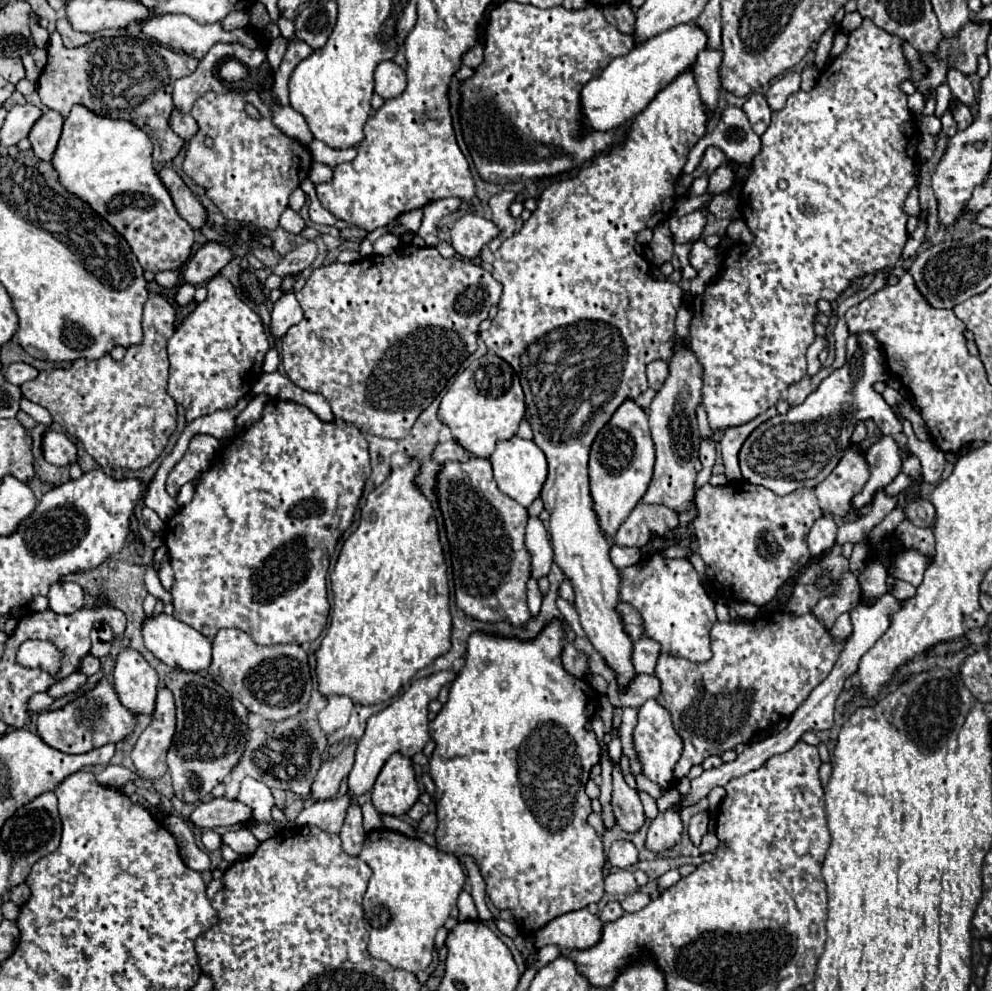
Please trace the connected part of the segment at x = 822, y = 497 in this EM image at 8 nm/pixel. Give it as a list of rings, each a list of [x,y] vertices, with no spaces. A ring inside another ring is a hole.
[[[847,447],[839,465],[827,479],[823,479],[823,483],[813,489],[813,493],[817,495],[819,505],[825,513],[847,517],[857,509],[851,501],[865,487],[869,475],[871,471],[865,455]]]

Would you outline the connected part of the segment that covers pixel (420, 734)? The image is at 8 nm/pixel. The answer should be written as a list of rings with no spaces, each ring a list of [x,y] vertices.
[[[441,671],[441,673],[433,673],[429,677],[417,679],[389,707],[385,707],[383,711],[379,711],[379,713],[375,713],[375,715],[369,717],[363,737],[357,741],[355,763],[353,763],[353,769],[351,769],[349,777],[347,777],[351,801],[373,789],[373,783],[375,783],[381,767],[385,765],[385,761],[393,753],[401,753],[405,757],[413,757],[415,753],[419,753],[425,747],[425,743],[431,739],[429,737],[429,719],[427,719],[429,709],[427,709],[427,705],[429,705],[431,699],[437,699],[439,689],[445,683],[451,683],[453,679],[455,679],[453,671]]]

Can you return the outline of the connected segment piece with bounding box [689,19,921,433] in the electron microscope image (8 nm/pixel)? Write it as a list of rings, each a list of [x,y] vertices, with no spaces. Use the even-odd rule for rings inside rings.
[[[863,19],[863,23],[861,23],[861,27],[859,29],[855,29],[855,31],[851,31],[849,33],[849,41],[847,41],[847,47],[845,47],[845,51],[837,57],[837,59],[833,59],[831,61],[831,65],[823,71],[823,75],[821,75],[821,79],[815,83],[815,87],[809,91],[809,93],[805,93],[805,91],[797,91],[795,95],[791,95],[789,97],[789,101],[787,101],[787,105],[781,109],[781,111],[775,111],[773,115],[771,115],[771,125],[767,127],[767,131],[761,135],[761,151],[755,155],[755,159],[753,159],[753,163],[751,163],[751,175],[747,177],[747,181],[745,181],[745,185],[743,185],[743,191],[741,191],[741,203],[743,203],[743,219],[745,219],[745,223],[747,223],[747,227],[749,227],[749,231],[753,233],[753,241],[751,243],[737,243],[737,245],[733,245],[729,251],[727,251],[727,255],[725,255],[725,259],[723,259],[723,269],[721,269],[721,273],[719,273],[719,279],[717,281],[711,281],[711,283],[707,283],[707,287],[705,287],[705,291],[703,291],[703,295],[699,295],[695,301],[693,301],[693,319],[691,319],[691,327],[689,327],[689,337],[691,337],[691,349],[695,351],[695,355],[697,355],[697,359],[699,359],[699,363],[703,365],[703,369],[705,369],[705,373],[703,373],[703,407],[705,407],[705,411],[707,411],[707,417],[709,417],[709,425],[711,425],[711,429],[717,433],[717,431],[725,431],[725,429],[729,429],[729,427],[737,427],[737,425],[743,425],[743,423],[747,423],[747,421],[751,421],[751,419],[755,419],[757,415],[761,415],[761,413],[765,413],[769,407],[775,407],[777,405],[777,401],[781,401],[781,399],[787,399],[787,389],[789,389],[789,385],[793,385],[793,383],[797,383],[797,381],[801,381],[805,375],[807,375],[807,363],[805,363],[805,353],[807,353],[807,347],[815,341],[815,331],[813,331],[813,325],[815,325],[815,315],[817,315],[817,301],[819,299],[827,299],[827,301],[835,301],[857,277],[863,277],[863,275],[869,275],[869,273],[873,273],[875,269],[879,271],[879,269],[885,269],[885,267],[893,267],[899,259],[901,259],[901,251],[903,251],[903,245],[905,245],[905,241],[907,241],[907,213],[903,211],[903,201],[905,201],[905,197],[909,195],[909,191],[913,189],[913,185],[915,185],[915,155],[917,155],[917,143],[919,143],[919,137],[921,137],[921,131],[919,131],[919,125],[917,125],[917,119],[913,117],[913,113],[909,111],[909,107],[907,107],[907,95],[901,91],[901,83],[903,81],[907,81],[907,79],[911,79],[911,67],[909,67],[909,63],[907,63],[907,59],[905,59],[905,55],[903,55],[903,39],[899,39],[897,35],[891,35],[891,33],[887,33],[887,31],[883,31],[883,29],[879,29],[879,27],[875,27],[875,23],[871,23],[871,19]]]

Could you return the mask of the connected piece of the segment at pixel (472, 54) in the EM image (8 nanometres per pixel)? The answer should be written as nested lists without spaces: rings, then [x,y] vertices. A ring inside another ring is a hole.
[[[481,43],[471,47],[471,51],[467,51],[467,55],[463,55],[463,63],[471,69],[475,69],[481,61],[483,61],[483,45]]]

